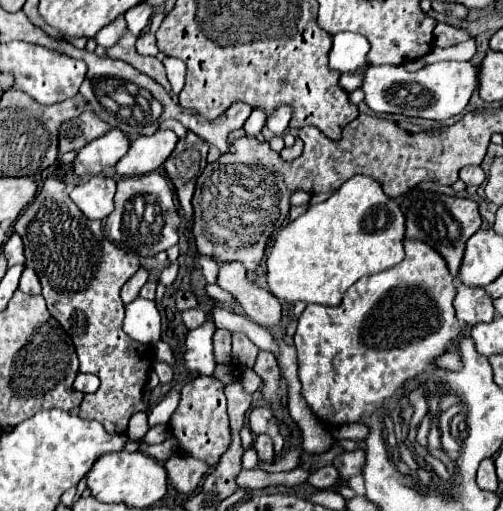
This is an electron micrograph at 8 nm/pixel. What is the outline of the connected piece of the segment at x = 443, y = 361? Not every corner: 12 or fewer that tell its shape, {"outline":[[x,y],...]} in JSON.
{"outline":[[456,352],[439,356],[436,364],[452,371],[461,369],[461,359]]}

